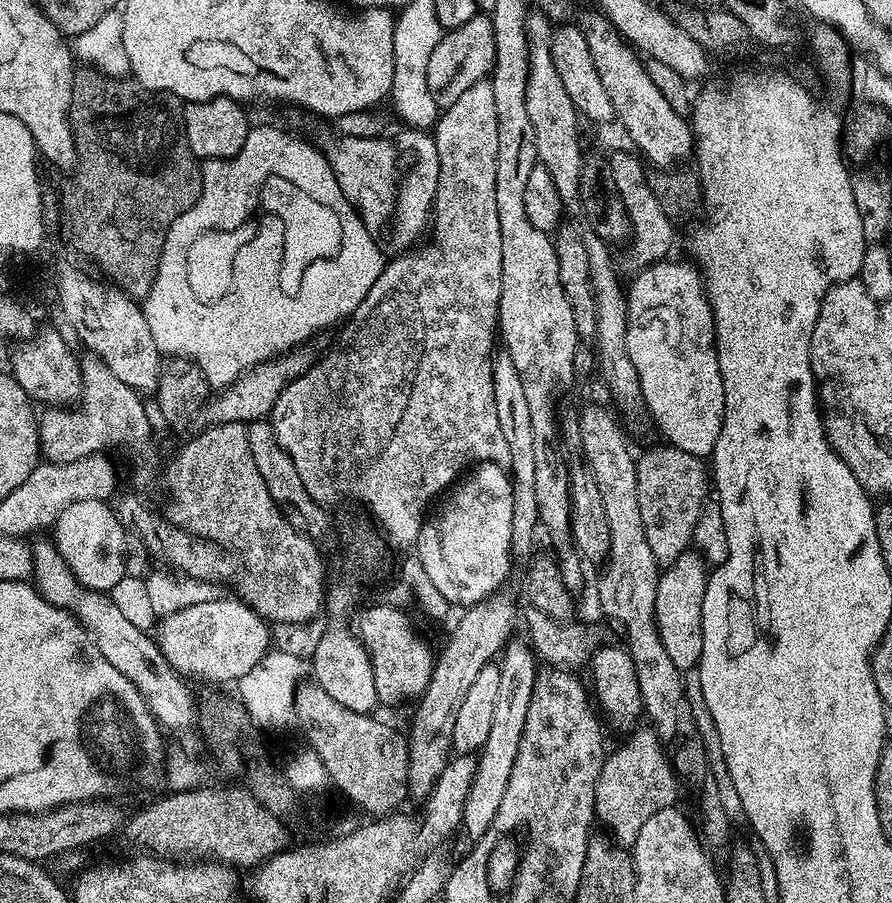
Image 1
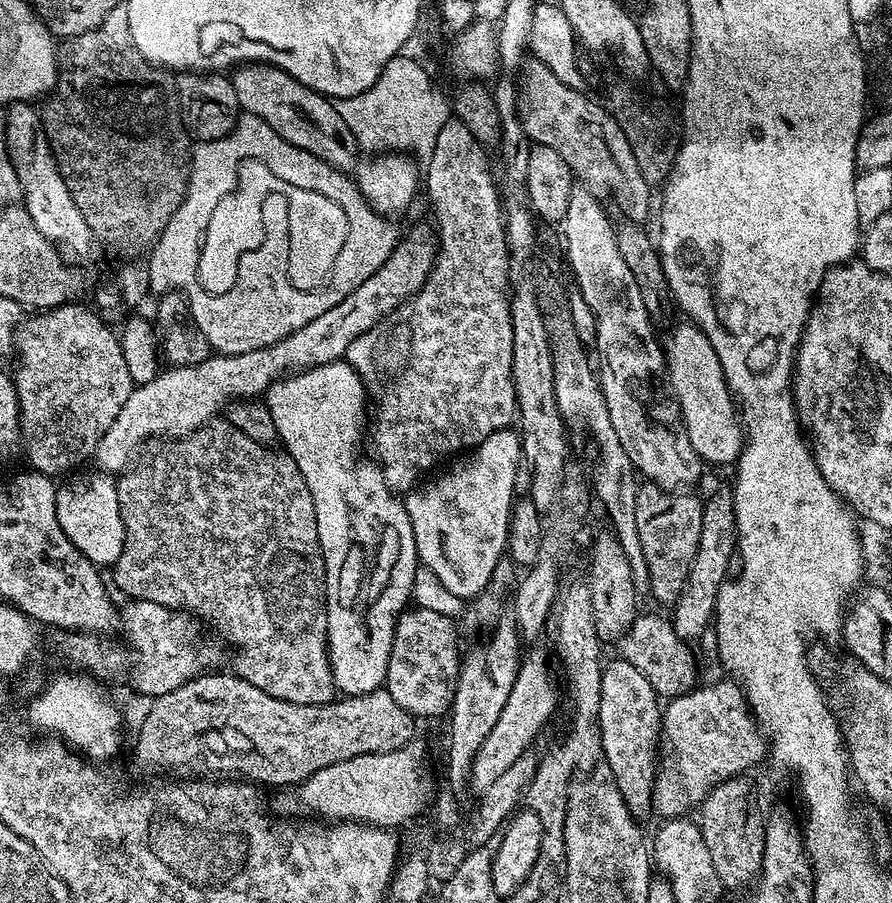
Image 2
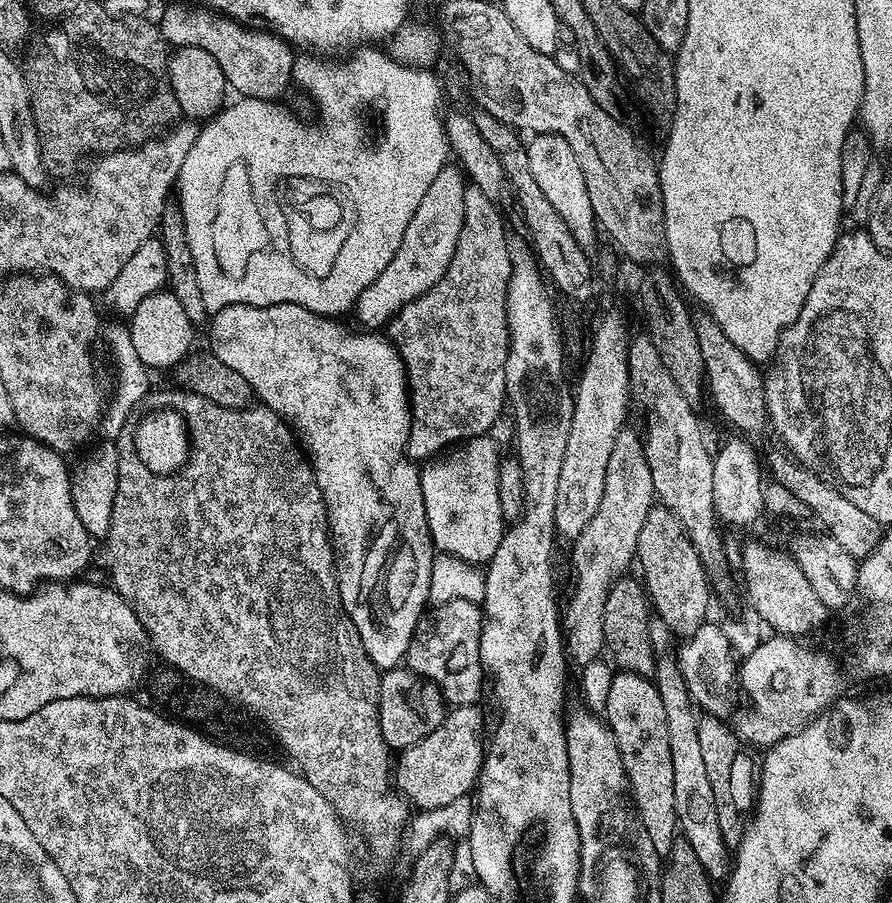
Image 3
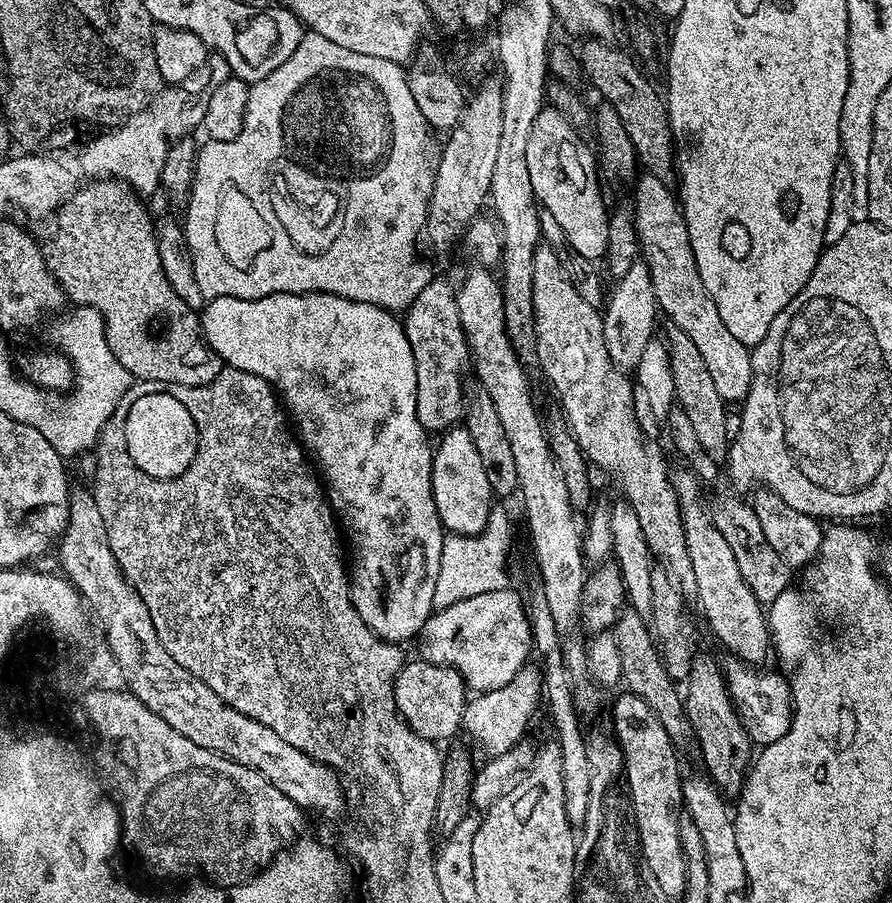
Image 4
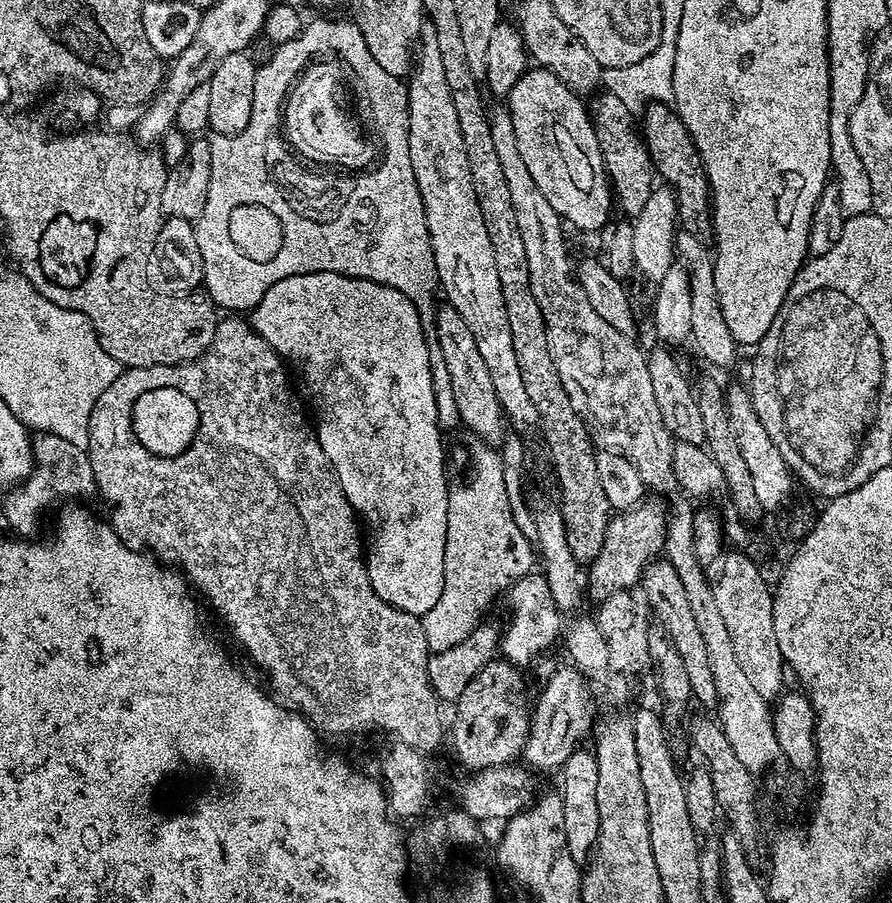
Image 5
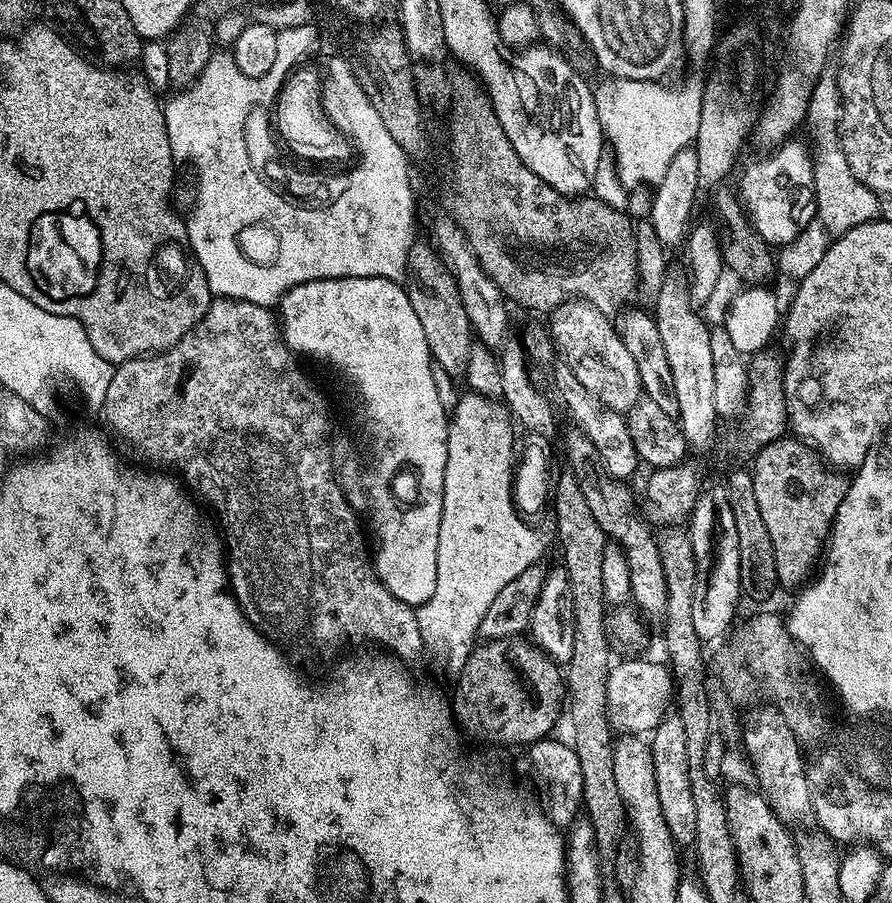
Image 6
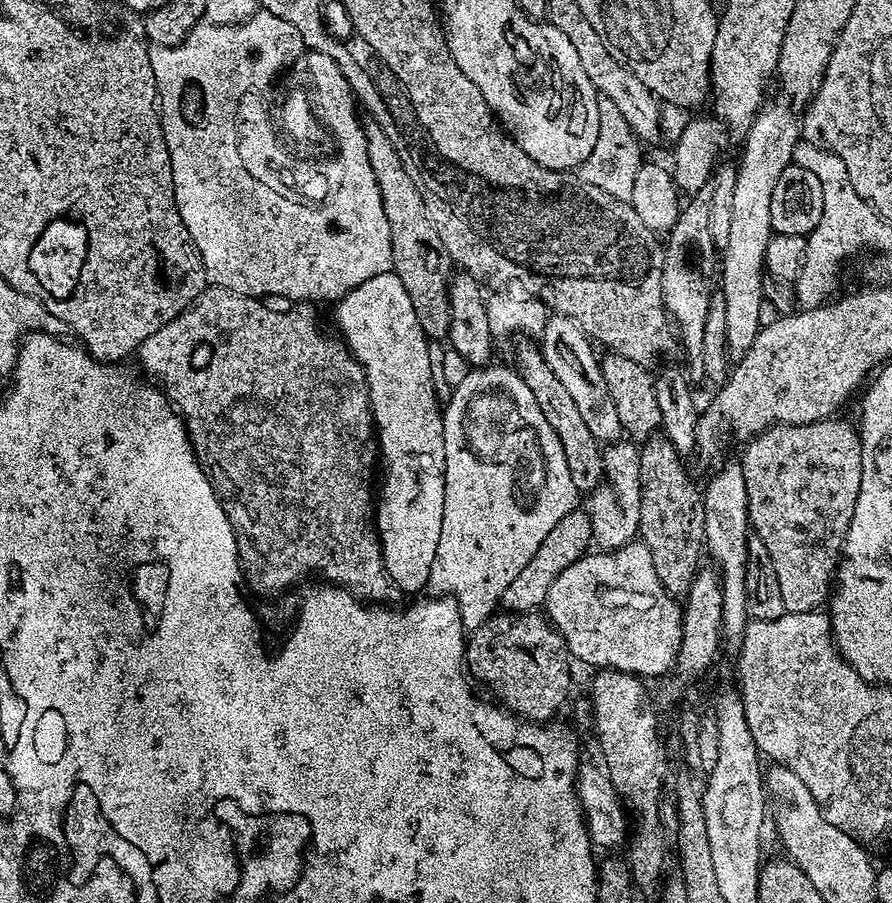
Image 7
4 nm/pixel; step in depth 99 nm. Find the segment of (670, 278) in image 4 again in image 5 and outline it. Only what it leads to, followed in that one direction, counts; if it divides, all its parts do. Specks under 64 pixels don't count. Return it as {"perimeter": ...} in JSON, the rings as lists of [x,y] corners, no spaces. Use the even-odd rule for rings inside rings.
{"perimeter":[[[681,231],[675,239],[675,255],[679,263],[687,269],[689,294],[691,299],[691,343],[716,368],[728,368],[736,360],[738,345],[726,326],[716,285],[716,266],[709,246],[703,245],[693,235]]]}

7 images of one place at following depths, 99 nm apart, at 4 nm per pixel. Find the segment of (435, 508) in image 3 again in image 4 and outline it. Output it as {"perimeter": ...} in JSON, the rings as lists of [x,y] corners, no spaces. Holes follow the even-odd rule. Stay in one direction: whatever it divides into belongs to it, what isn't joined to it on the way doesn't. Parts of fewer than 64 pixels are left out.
{"perimeter":[[[467,427],[447,429],[439,440],[440,445],[437,443],[432,453],[432,489],[440,521],[449,533],[476,536],[488,525],[488,515],[494,507],[494,493],[486,480],[486,466],[482,466],[478,446],[474,446],[474,438],[470,438]]]}

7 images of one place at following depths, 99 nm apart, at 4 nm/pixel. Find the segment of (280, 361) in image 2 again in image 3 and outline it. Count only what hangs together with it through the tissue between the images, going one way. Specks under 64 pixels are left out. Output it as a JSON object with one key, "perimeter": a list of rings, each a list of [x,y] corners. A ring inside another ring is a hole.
{"perimeter":[[[447,164],[438,172],[406,226],[402,243],[390,260],[390,265],[359,295],[353,305],[353,313],[356,312],[363,329],[383,329],[401,309],[426,290],[432,289],[444,276],[453,260],[458,238],[461,237],[466,188],[465,175],[457,165]]]}

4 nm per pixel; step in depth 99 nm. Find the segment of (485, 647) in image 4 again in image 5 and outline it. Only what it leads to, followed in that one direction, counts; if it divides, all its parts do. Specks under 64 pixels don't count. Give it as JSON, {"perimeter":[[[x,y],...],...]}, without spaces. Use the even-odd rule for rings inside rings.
{"perimeter":[[[536,570],[517,580],[508,589],[506,599],[508,599],[508,625],[503,625],[499,651],[509,664],[531,665],[539,661],[547,653],[544,651],[555,642],[556,635],[560,632],[562,615],[554,604],[554,598],[551,597],[547,578]]]}

